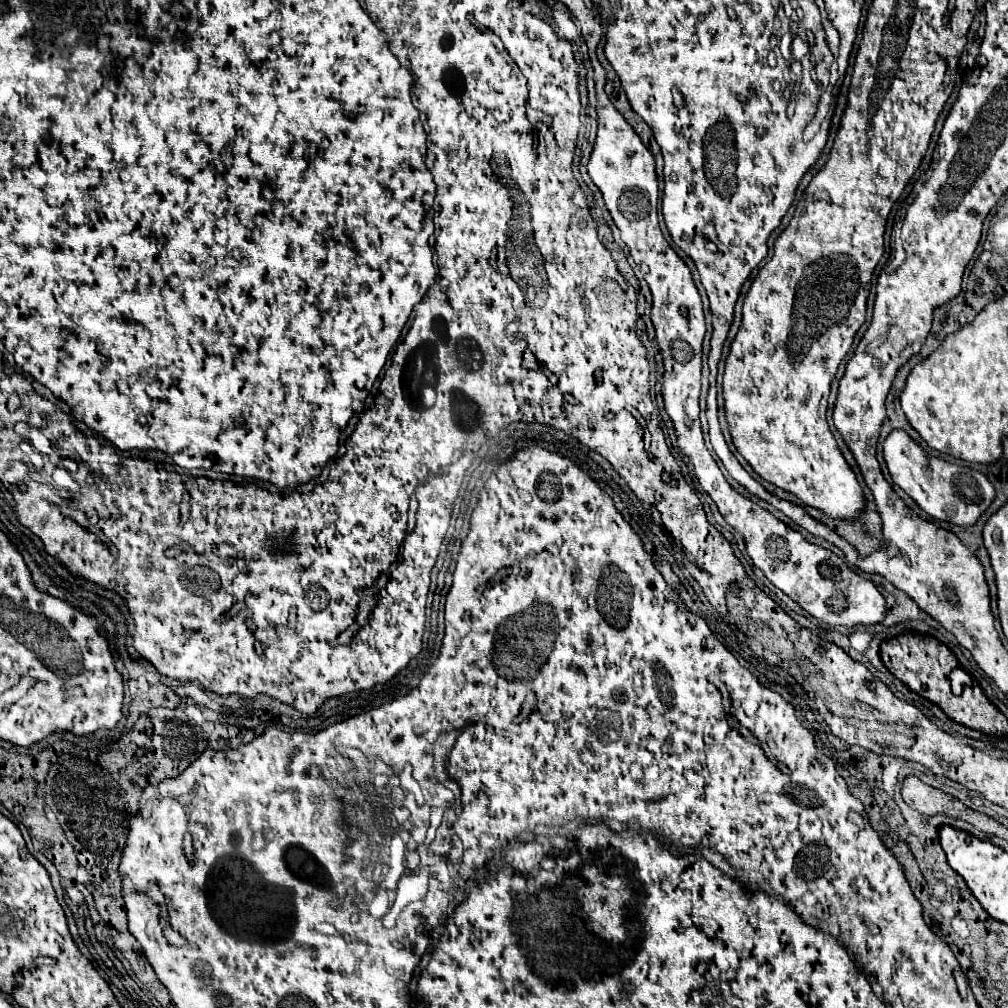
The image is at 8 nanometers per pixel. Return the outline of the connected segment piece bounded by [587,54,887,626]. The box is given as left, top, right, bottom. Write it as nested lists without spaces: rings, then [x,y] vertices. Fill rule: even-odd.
[[[595,54],[591,56],[591,64],[595,70],[595,86],[597,86],[599,130],[591,160],[587,164],[587,172],[593,184],[601,190],[605,206],[621,232],[621,240],[629,246],[637,266],[645,270],[645,282],[653,292],[651,320],[657,332],[657,342],[665,364],[661,392],[665,400],[665,410],[671,416],[679,436],[679,448],[689,456],[701,488],[717,504],[719,514],[725,518],[725,522],[743,536],[747,556],[767,576],[771,584],[775,584],[805,612],[809,612],[813,618],[825,624],[871,626],[883,622],[887,614],[887,604],[871,580],[863,580],[859,574],[849,570],[841,558],[833,556],[831,550],[809,544],[797,530],[789,528],[773,514],[763,510],[759,504],[735,492],[721,474],[715,460],[711,458],[709,450],[705,448],[699,426],[701,342],[705,336],[701,296],[693,284],[687,264],[675,254],[675,250],[661,234],[657,214],[659,186],[655,174],[655,158],[645,148],[641,138],[635,134],[633,126],[617,112],[617,108],[607,98],[603,90],[605,68],[599,64]]]

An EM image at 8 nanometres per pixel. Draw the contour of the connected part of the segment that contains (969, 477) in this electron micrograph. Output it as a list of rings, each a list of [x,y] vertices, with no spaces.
[[[893,430],[887,436],[883,444],[883,454],[893,482],[901,490],[905,490],[915,500],[915,504],[933,520],[949,522],[963,528],[973,526],[995,498],[995,488],[981,472],[927,456],[927,452],[903,430]]]

